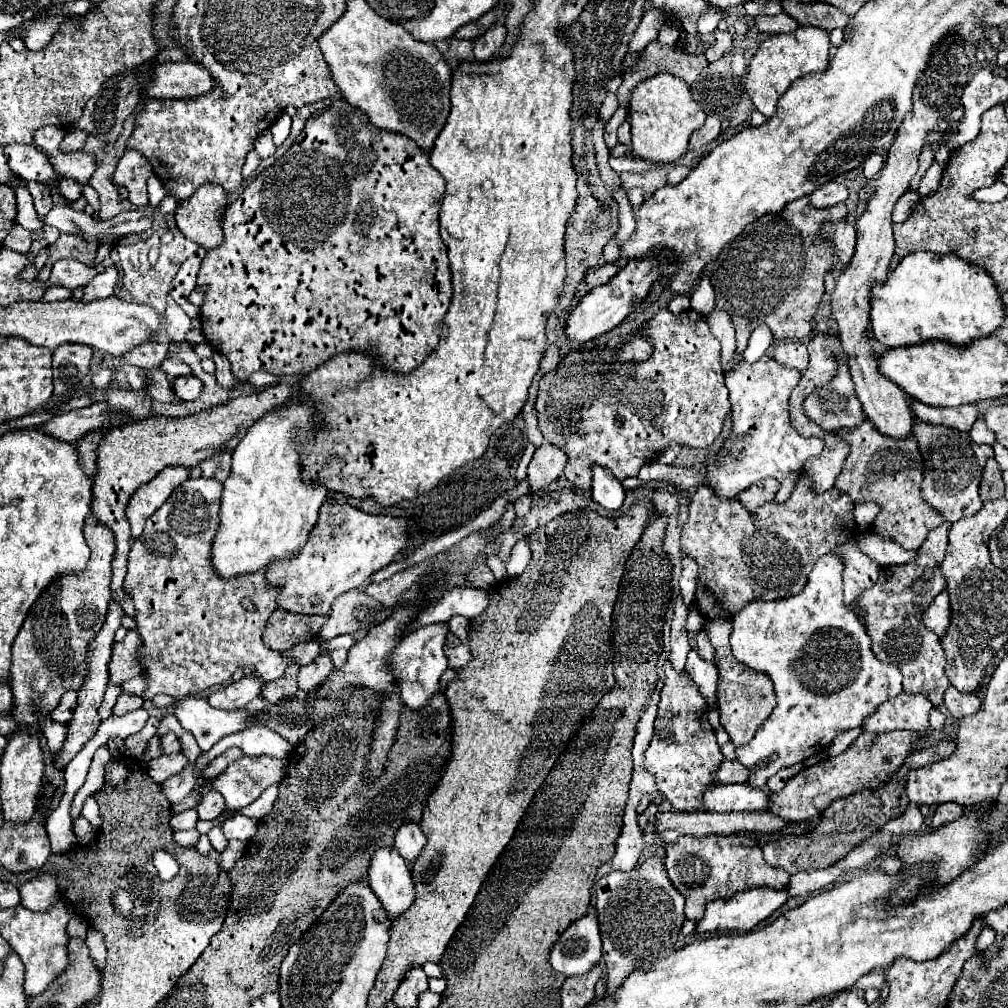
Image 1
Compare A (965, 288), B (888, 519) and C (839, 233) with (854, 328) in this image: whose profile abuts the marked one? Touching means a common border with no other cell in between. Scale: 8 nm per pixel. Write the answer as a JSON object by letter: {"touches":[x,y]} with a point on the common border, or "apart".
{"A":{"touches":[870,299]},"B":{"touches":[886,435]},"C":{"touches":[855,245]}}

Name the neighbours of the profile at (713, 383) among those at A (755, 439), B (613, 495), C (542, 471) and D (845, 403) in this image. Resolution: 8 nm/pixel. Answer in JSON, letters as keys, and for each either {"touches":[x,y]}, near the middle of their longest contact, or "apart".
{"A":{"touches":[728,396]},"B":{"touches":[602,467]},"C":{"touches":[562,451]},"D":"apart"}

